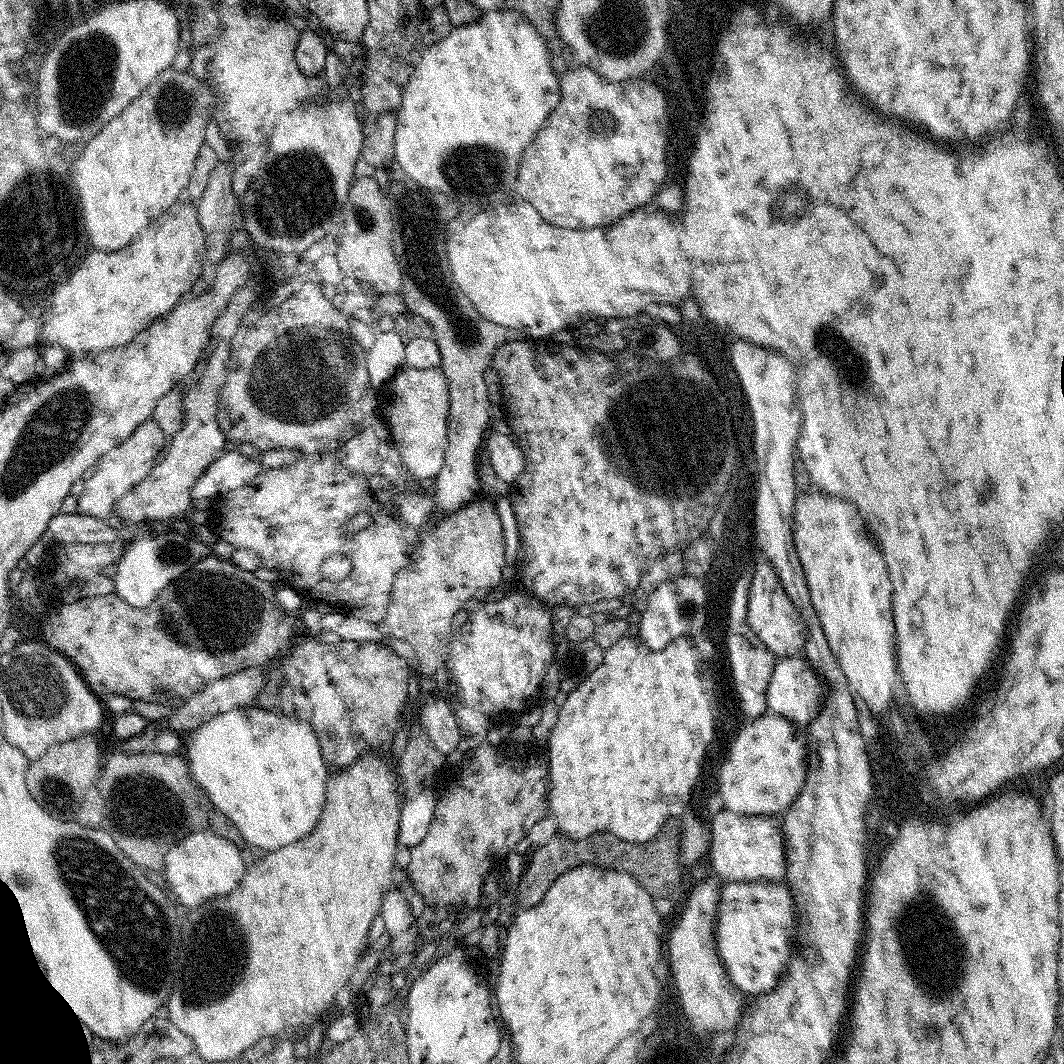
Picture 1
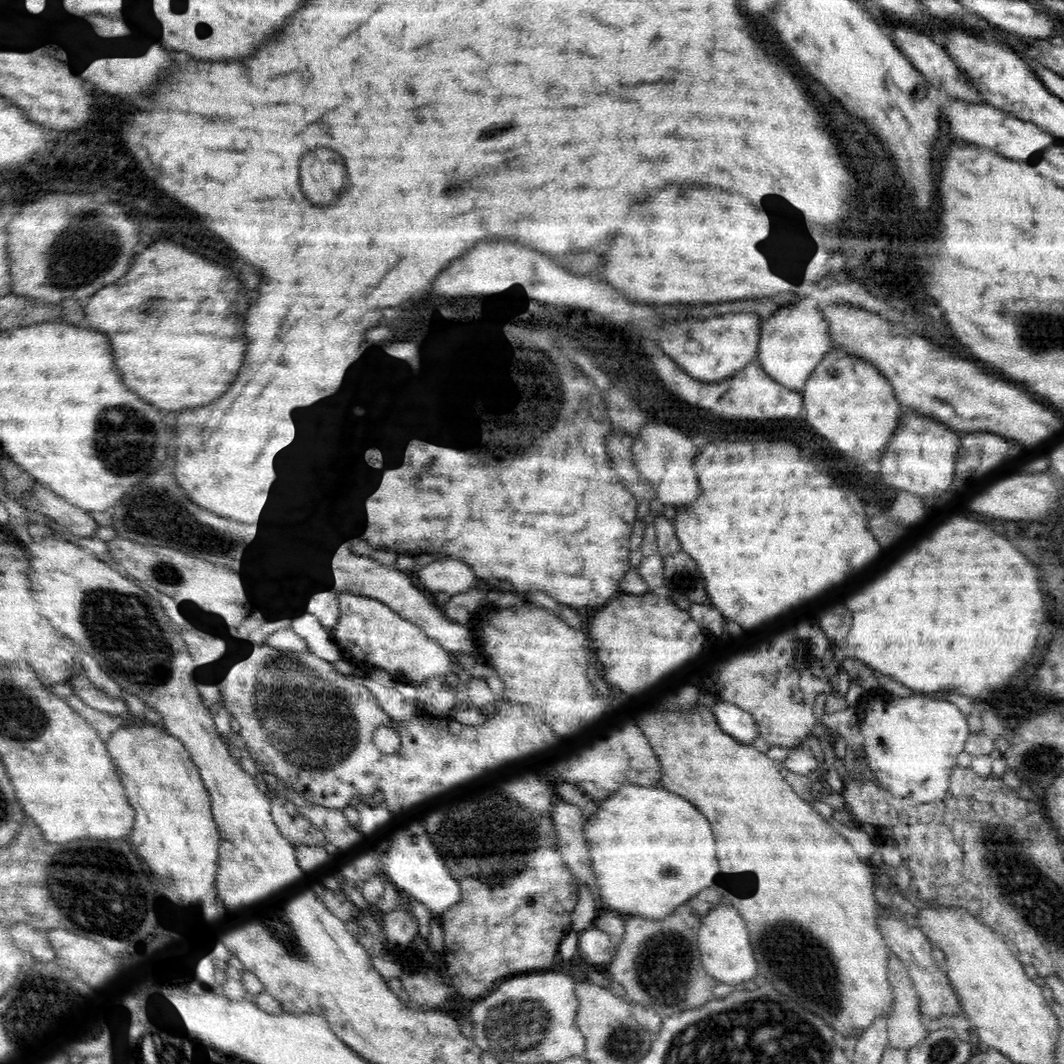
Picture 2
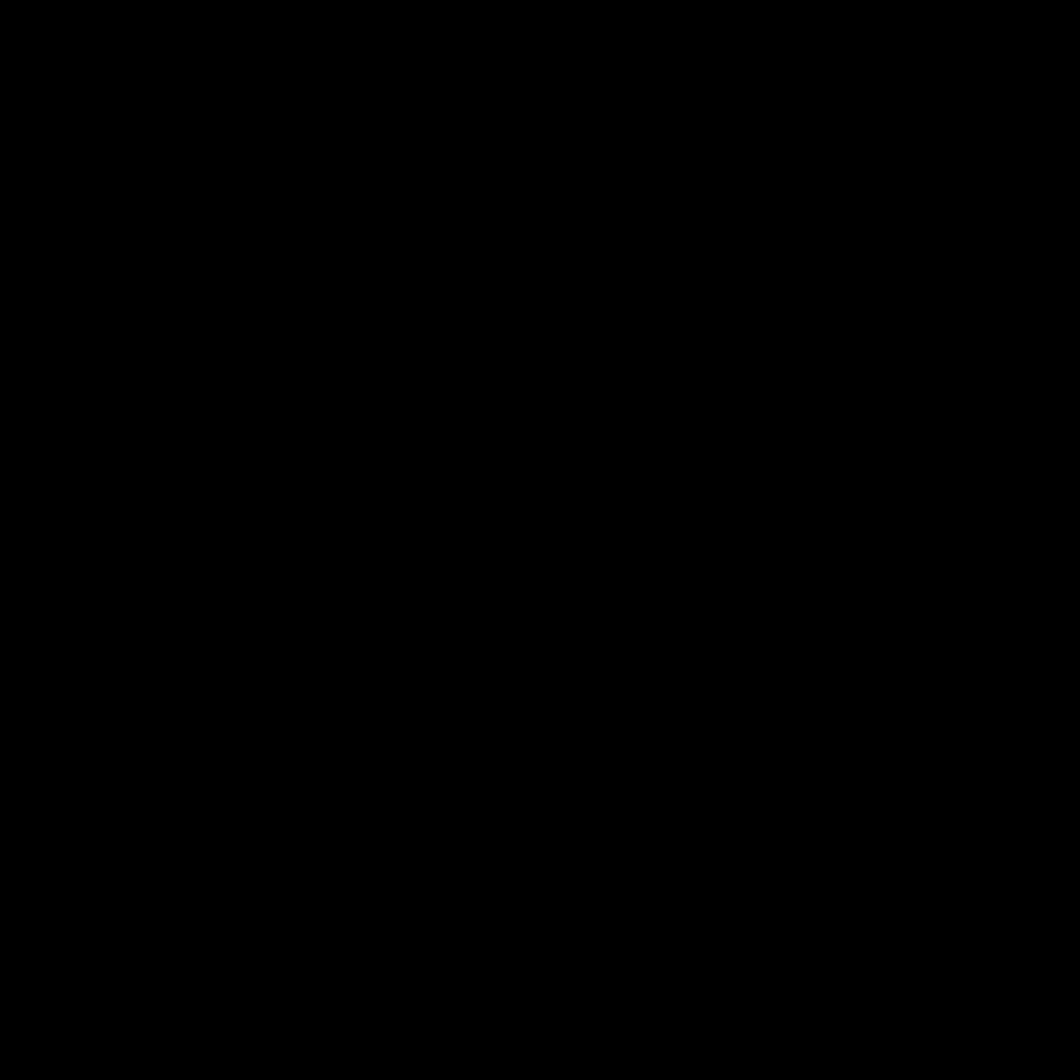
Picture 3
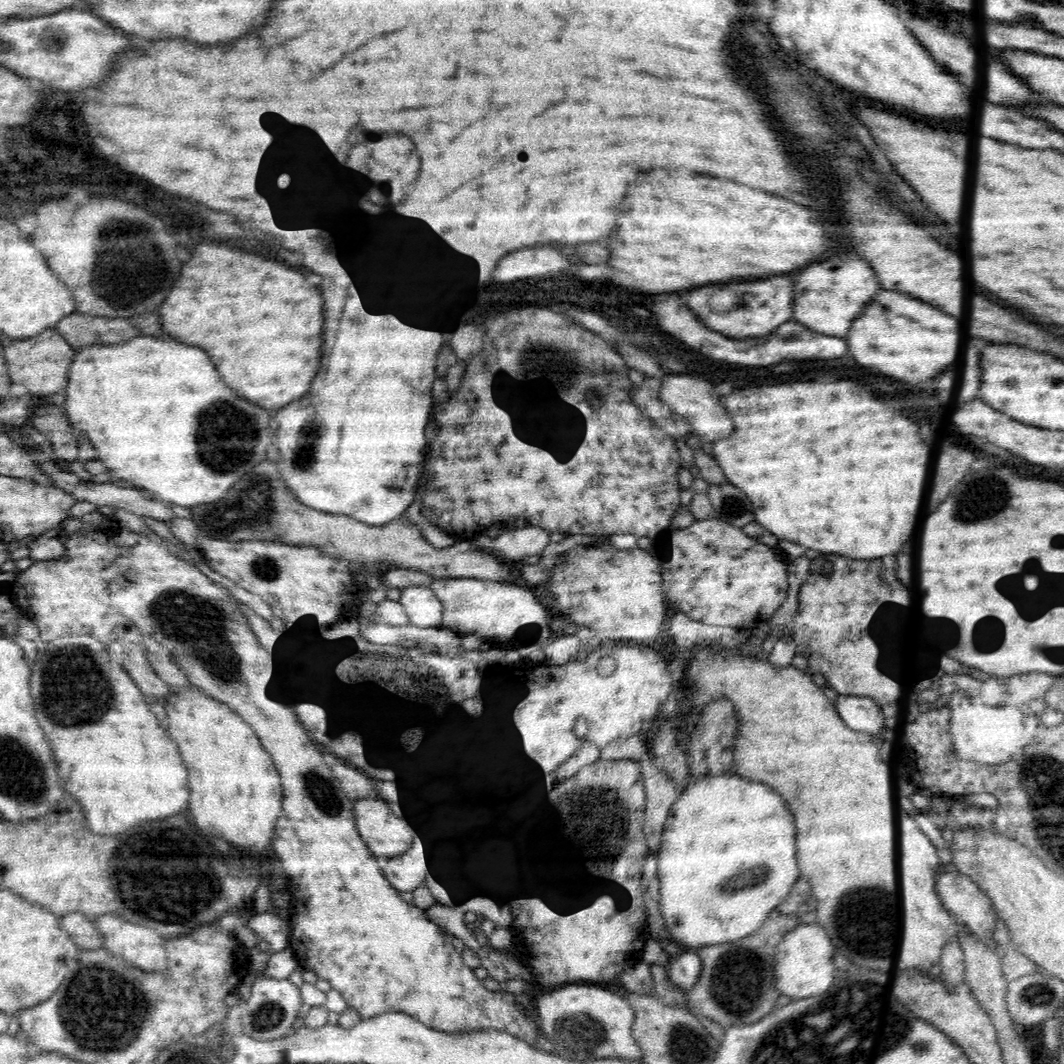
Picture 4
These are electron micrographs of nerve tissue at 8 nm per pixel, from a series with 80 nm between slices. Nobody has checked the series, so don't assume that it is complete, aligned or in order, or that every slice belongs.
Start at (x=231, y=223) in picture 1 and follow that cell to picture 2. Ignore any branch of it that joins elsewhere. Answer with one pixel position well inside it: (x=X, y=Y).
(x=84, y=687)

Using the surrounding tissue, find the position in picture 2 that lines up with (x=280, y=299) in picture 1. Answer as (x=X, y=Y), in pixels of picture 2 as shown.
(x=226, y=696)

